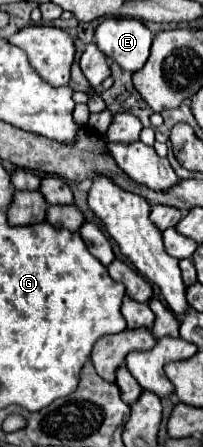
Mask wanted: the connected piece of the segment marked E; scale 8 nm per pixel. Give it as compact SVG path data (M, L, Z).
M105 18L95 30L95 42L129 72L137 72L149 58L153 32L133 18Z

